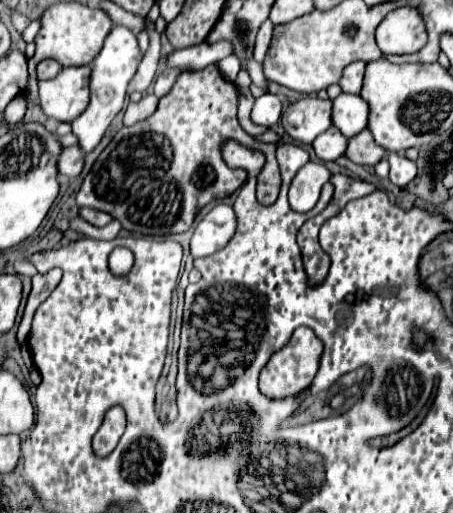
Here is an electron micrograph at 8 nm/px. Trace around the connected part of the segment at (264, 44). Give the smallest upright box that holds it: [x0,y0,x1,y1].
[254,19,274,61]

